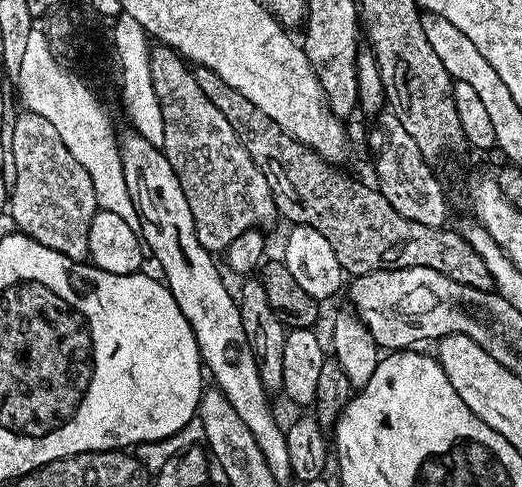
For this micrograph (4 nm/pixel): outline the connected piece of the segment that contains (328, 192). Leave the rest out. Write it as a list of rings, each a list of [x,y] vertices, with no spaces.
[[[194,66],[193,71],[201,91],[232,124],[240,144],[247,149],[256,168],[264,172],[264,180],[268,180],[268,188],[272,188],[279,215],[283,219],[286,217],[290,224],[316,228],[332,244],[336,258],[347,275],[400,268],[432,268],[432,272],[448,276],[448,280],[456,280],[456,284],[494,290],[493,278],[484,260],[457,229],[428,228],[428,224],[416,224],[416,220],[400,216],[400,212],[396,212],[396,208],[392,208],[392,204],[388,204],[373,185],[365,186],[341,174],[337,165],[325,162],[319,154],[288,136],[276,120],[260,112],[260,108],[256,108],[252,100],[240,96],[236,88],[228,88],[216,72],[203,66]]]

